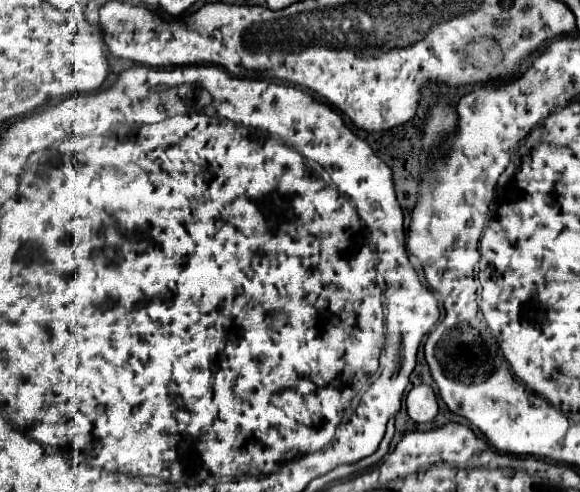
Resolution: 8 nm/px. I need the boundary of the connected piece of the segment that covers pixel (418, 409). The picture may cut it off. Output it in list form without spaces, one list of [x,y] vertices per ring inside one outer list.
[[[429,385],[413,387],[407,393],[407,413],[415,423],[433,421],[437,415],[437,397]]]

